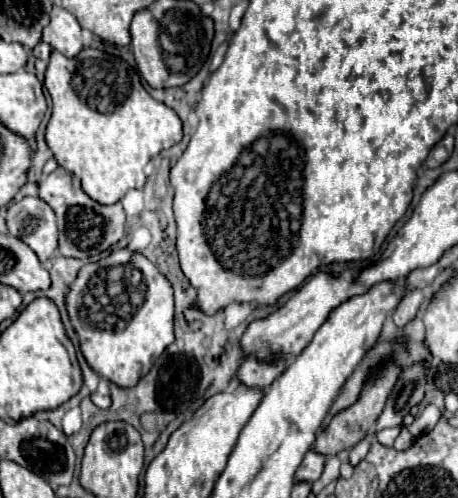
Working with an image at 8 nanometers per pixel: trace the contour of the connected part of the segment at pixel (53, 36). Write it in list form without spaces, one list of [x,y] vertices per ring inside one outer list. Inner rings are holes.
[[[55,4],[51,10],[51,20],[43,28],[41,40],[65,56],[77,56],[77,52],[81,52],[81,48],[83,48],[81,26],[79,26],[77,18]]]

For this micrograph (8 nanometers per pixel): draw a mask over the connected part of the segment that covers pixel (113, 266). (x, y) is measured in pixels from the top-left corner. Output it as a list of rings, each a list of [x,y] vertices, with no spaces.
[[[129,248],[113,250],[107,258],[81,268],[67,294],[67,312],[89,366],[123,388],[135,386],[173,342],[171,282],[147,256]]]

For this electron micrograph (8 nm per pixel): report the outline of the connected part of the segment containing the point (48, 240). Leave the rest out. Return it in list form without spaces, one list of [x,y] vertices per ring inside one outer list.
[[[23,198],[7,208],[9,234],[23,240],[41,262],[49,260],[57,250],[55,212],[41,198]]]

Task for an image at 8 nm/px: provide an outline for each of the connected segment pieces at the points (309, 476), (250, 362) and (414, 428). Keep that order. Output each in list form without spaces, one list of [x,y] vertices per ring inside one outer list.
[[[309,450],[301,462],[301,466],[297,468],[297,474],[295,474],[295,480],[309,480],[309,482],[315,482],[323,468],[325,468],[325,456],[315,452],[315,450]]]
[[[245,358],[243,364],[237,368],[237,372],[233,374],[233,380],[247,386],[247,388],[265,390],[281,374],[281,368],[285,368],[285,364],[287,362],[261,364],[261,362],[253,360],[253,358]]]
[[[429,404],[429,406],[425,406],[425,410],[415,418],[415,422],[407,426],[407,429],[411,431],[410,433],[413,434],[413,436],[421,436],[421,434],[429,432],[429,430],[437,424],[439,418],[441,418],[439,408],[437,408],[435,404]]]

